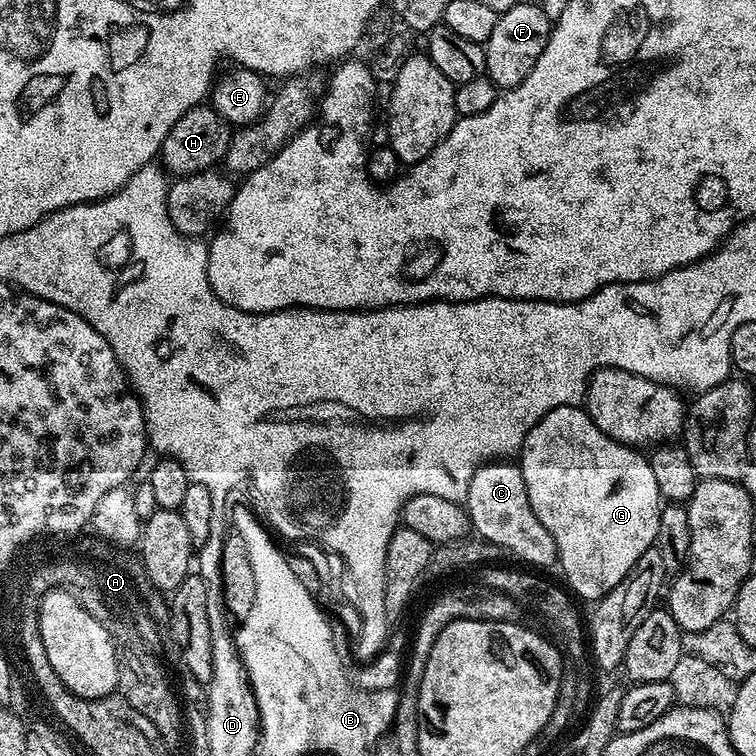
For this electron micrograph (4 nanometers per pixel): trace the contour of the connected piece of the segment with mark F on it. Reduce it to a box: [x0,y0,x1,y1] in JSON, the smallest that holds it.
[485,2,554,90]

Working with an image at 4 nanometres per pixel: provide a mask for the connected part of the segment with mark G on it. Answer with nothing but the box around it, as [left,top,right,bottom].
[518,404,662,602]

